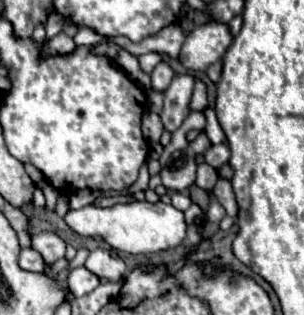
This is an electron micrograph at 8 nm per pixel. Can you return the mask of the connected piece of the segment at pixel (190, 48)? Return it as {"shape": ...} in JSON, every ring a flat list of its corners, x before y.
{"shape":[[202,24,196,26,184,40,180,50,180,64,194,72,206,72,206,68,218,62,232,42,232,34,226,24]]}

